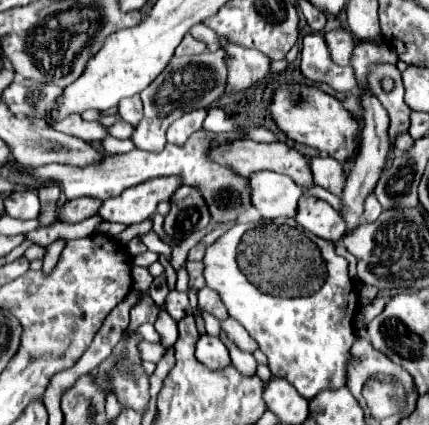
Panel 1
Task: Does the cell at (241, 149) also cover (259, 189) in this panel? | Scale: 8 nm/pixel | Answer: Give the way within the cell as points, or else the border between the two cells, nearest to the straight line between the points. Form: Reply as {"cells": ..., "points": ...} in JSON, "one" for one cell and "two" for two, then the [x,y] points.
{"cells":"two","points":[[247,177],[262,170],[269,170],[289,176],[303,189]]}

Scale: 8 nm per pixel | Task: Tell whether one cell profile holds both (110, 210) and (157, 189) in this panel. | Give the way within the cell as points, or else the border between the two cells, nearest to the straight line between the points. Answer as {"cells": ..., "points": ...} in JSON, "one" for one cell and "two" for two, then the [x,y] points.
{"cells":"one","points":[[107,206],[124,205],[144,190]]}

